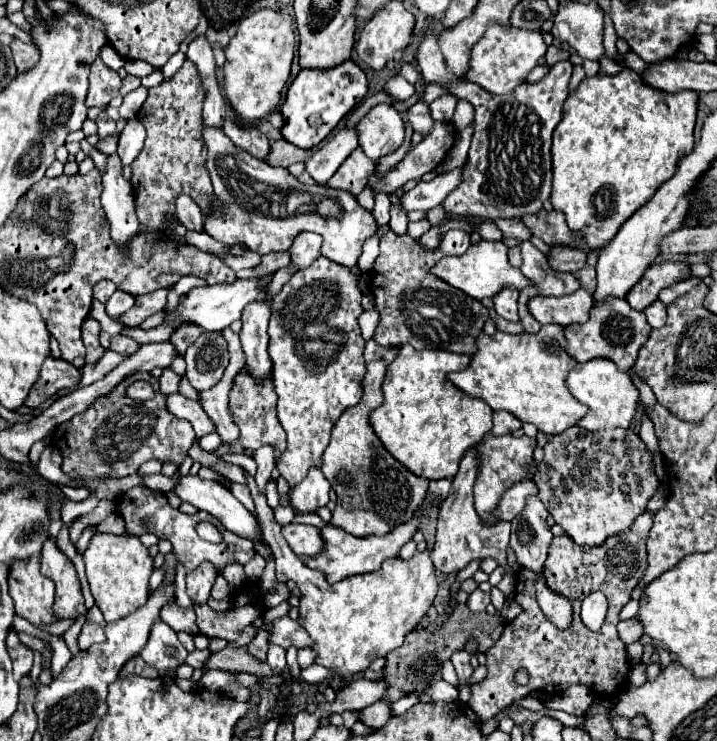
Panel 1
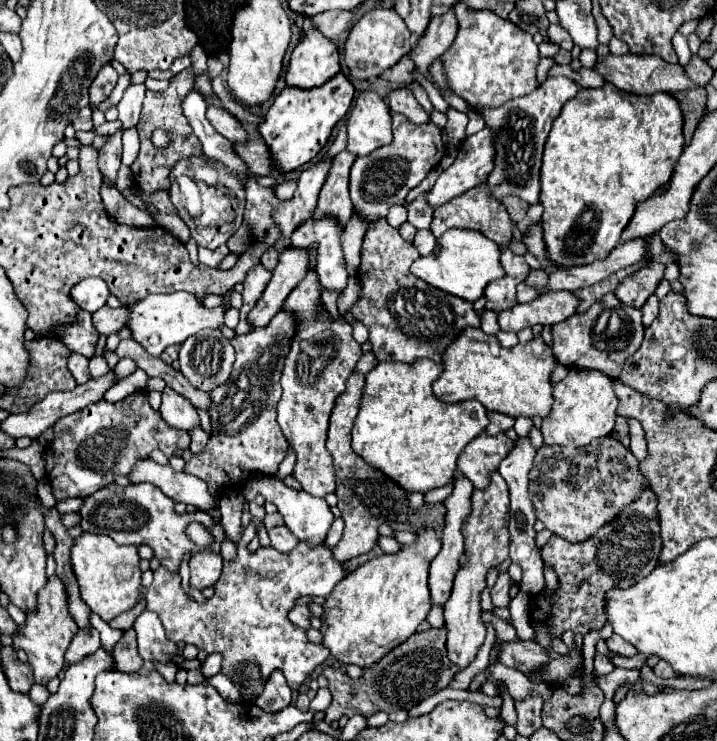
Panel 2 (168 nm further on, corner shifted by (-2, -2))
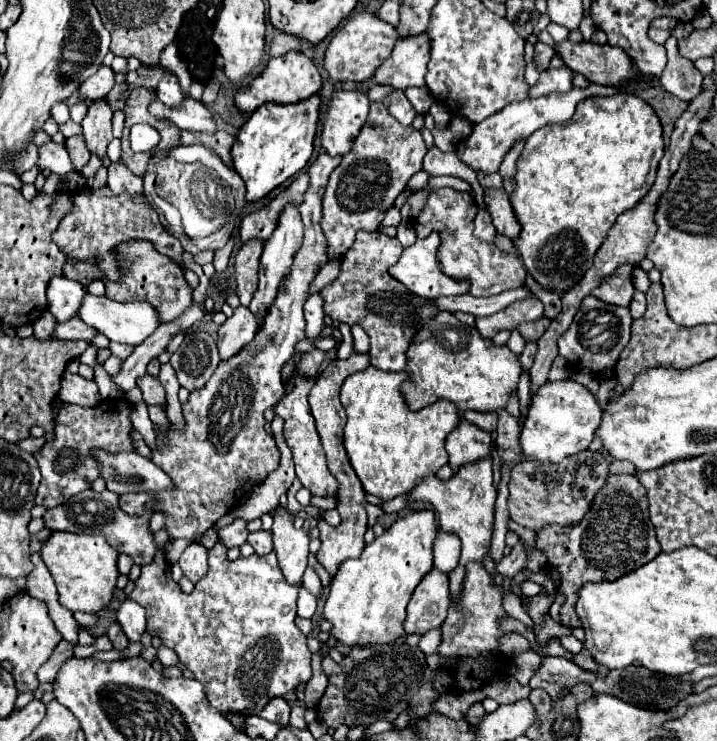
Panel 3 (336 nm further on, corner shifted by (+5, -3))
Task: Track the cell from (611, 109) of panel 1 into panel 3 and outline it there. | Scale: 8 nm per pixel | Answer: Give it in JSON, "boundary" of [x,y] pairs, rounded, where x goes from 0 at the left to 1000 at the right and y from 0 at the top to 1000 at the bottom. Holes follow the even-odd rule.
{"boundary":[[[858,126],[858,128],[847,128],[847,131],[821,131],[808,136],[799,158],[788,166],[768,166],[768,169],[757,169],[755,174],[749,174],[743,179],[743,185],[735,188],[735,196],[727,206],[727,217],[721,220],[721,239],[718,239],[718,258],[713,263],[715,271],[715,282],[721,285],[721,296],[727,298],[727,323],[718,325],[727,347],[729,347],[729,358],[732,363],[749,377],[752,385],[757,385],[760,390],[774,390],[782,393],[788,390],[788,385],[802,385],[810,379],[810,374],[819,368],[819,363],[827,358],[827,347],[833,341],[833,336],[838,333],[838,328],[844,325],[849,309],[858,304],[861,293],[880,282],[911,250],[914,244],[914,233],[916,233],[916,223],[922,217],[927,206],[927,193],[925,193],[925,171],[922,163],[916,158],[916,152],[911,150],[911,144],[897,136],[894,131],[888,131],[886,126]]]}

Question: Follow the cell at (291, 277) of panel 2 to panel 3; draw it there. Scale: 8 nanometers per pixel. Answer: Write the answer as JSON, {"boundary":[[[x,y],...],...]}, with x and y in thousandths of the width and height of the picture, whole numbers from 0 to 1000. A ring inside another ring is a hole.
{"boundary":[[[331,414],[328,422],[305,441],[305,476],[308,484],[319,484],[331,471],[342,468],[364,441],[364,428],[358,428],[347,414]]]}

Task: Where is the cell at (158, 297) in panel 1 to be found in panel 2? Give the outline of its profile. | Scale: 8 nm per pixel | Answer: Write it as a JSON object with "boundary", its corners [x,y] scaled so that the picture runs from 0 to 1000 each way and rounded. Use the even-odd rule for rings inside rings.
{"boundary":[[[145,413],[128,424],[128,437],[137,445],[137,451],[153,453],[153,451],[165,448],[167,443],[173,443],[179,426],[181,426],[181,421],[173,413],[167,413],[167,416]]]}

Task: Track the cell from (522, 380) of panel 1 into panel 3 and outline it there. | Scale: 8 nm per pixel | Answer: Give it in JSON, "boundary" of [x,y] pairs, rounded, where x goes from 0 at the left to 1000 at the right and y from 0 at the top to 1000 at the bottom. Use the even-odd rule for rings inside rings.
{"boundary":[[[615,420],[582,449],[570,468],[568,501],[573,503],[573,514],[562,520],[562,533],[570,552],[584,555],[609,538],[623,538],[640,547],[640,555],[660,552],[674,557],[704,552],[729,503],[721,476],[707,466],[688,466],[682,457],[674,457],[662,441],[643,436],[623,420]]]}

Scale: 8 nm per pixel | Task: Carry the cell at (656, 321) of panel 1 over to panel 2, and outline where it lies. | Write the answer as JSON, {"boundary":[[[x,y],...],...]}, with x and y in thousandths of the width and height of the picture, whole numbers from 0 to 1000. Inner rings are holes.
{"boundary":[[[912,397],[912,399],[904,402],[901,410],[895,413],[895,435],[898,435],[898,440],[907,440],[915,426],[918,426],[918,402],[915,402],[915,397]]]}

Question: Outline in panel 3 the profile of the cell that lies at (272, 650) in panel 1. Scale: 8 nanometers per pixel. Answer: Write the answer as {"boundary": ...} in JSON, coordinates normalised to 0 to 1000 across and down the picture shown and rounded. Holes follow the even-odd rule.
{"boundary":[[[381,941],[381,943],[375,943],[370,949],[367,957],[358,960],[358,965],[372,970],[372,973],[378,973],[378,976],[400,978],[403,976],[403,960],[406,957],[403,957],[403,951],[400,951],[400,946],[395,941]]]}

